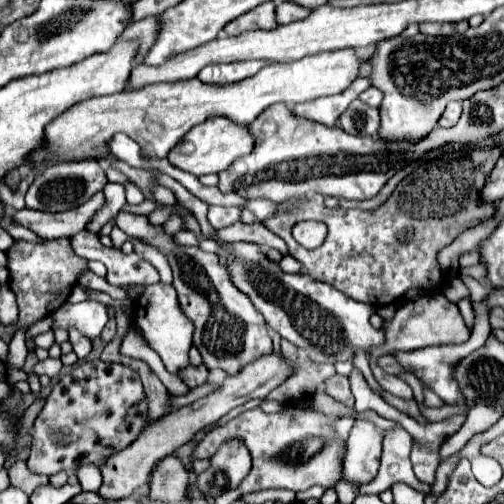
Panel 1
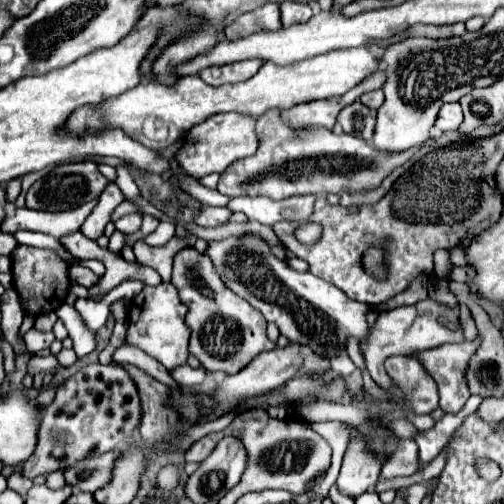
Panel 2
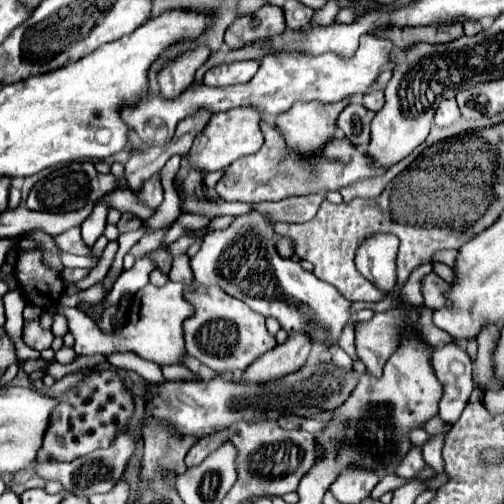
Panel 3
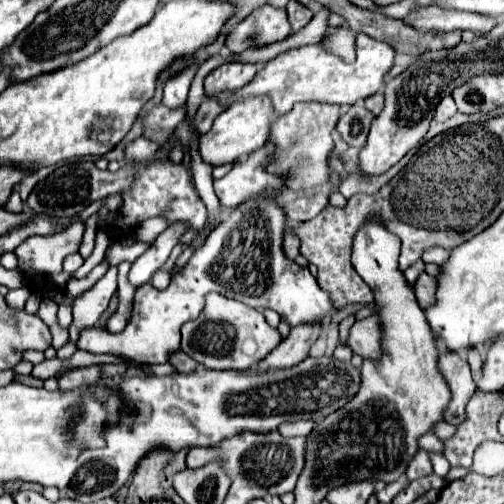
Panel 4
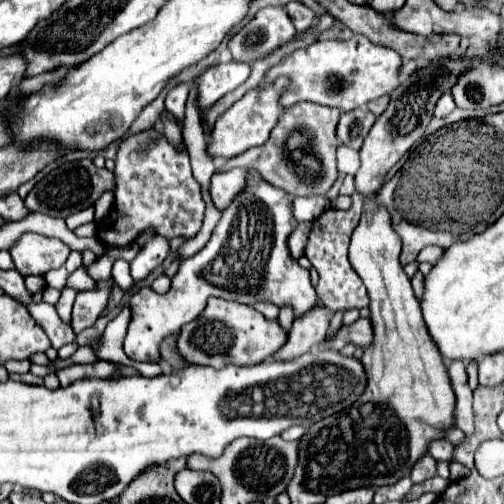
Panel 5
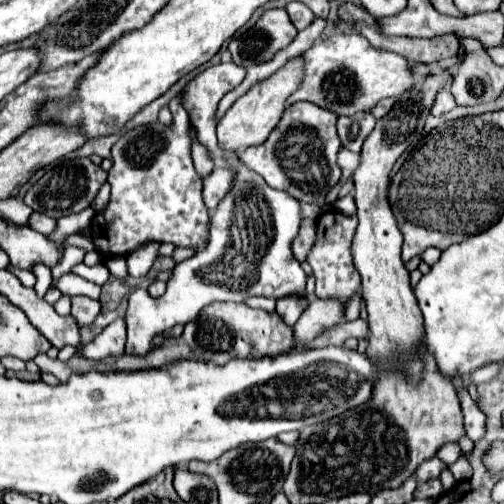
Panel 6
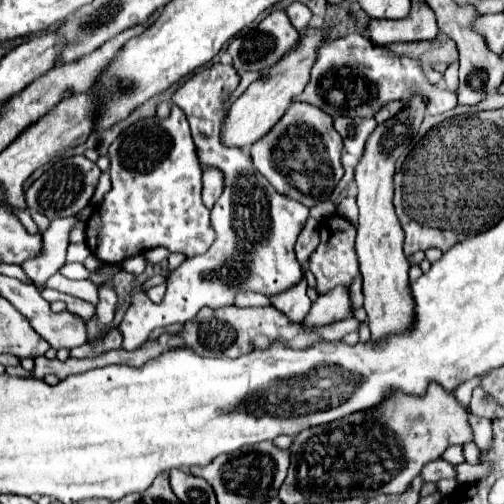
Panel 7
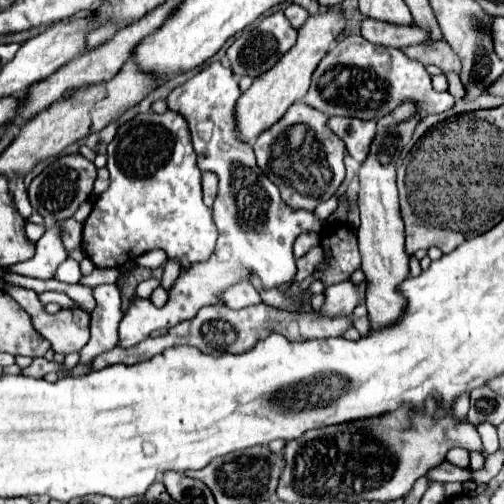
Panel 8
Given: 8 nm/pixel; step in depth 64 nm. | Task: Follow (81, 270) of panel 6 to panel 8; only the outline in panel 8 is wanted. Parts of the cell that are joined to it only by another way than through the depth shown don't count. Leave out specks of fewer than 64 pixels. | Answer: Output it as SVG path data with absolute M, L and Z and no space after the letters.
M68 258L66 262L60 264L60 268L56 270L54 278L62 280L62 282L78 282L82 278L82 272L80 272L80 264L72 258Z

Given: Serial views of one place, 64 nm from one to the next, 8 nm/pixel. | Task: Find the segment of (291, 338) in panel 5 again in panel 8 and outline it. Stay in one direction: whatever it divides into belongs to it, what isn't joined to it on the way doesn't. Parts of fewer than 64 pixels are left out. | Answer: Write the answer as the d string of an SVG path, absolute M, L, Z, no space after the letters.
M340 282L328 286L324 292L324 304L318 310L320 316L352 316L356 304L364 300L362 286L356 288L352 282Z

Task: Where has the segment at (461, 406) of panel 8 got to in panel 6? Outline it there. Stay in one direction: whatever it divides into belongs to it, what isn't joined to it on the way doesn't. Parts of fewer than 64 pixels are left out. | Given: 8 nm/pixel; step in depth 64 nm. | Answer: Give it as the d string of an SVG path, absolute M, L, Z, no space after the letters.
M490 362L490 364L486 364L486 366L478 368L470 378L466 378L466 380L464 380L464 384L468 386L470 382L474 382L474 384L490 382L494 376L498 376L498 374L500 374L500 366L502 366L502 362Z

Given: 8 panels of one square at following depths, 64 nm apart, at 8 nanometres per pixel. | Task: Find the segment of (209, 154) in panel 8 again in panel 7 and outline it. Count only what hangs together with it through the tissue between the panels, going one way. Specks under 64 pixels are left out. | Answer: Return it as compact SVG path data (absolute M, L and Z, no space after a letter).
M212 64L194 74L172 96L172 102L184 110L190 122L200 164L220 168L226 178L224 192L212 208L212 228L216 232L216 240L206 254L186 258L176 270L170 272L168 290L160 304L154 304L142 290L132 294L130 308L120 322L124 350L142 348L154 328L194 320L204 306L218 308L234 304L238 290L276 296L304 278L294 256L294 242L308 218L308 208L284 194L278 194L268 180L252 168L244 150L220 144L220 124L226 116L222 102L236 90L238 84L240 74L232 64Z

